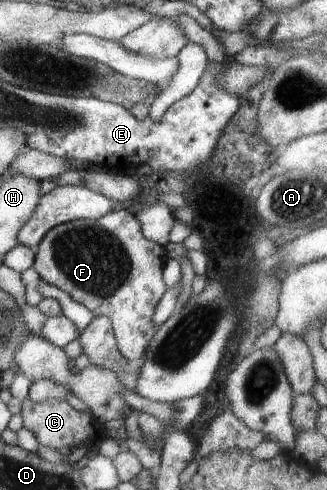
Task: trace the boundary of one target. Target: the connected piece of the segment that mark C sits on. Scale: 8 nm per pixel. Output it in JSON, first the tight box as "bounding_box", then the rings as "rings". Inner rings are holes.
{"bounding_box":[20,398,107,450],"rings":[[[28,398],[20,401],[20,415],[22,427],[26,428],[36,438],[39,445],[47,446],[49,449],[57,450],[60,448],[73,446],[95,446],[96,442],[102,442],[107,438],[101,422],[95,420],[91,412],[75,410],[63,400],[41,400],[41,402],[31,402]]]}

